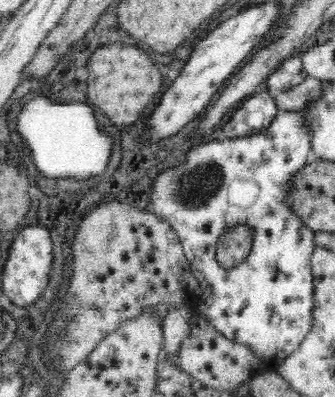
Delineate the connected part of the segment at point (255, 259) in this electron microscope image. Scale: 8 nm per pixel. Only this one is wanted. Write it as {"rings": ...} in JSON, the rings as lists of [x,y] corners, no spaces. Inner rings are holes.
{"rings":[[[283,112],[277,113],[277,116],[273,118],[269,126],[259,129],[256,133],[249,133],[248,135],[239,135],[224,140],[214,140],[210,142],[203,142],[195,148],[191,148],[189,152],[185,152],[183,156],[183,162],[177,162],[167,174],[159,174],[153,182],[153,188],[151,188],[151,204],[153,204],[153,210],[155,214],[162,220],[167,222],[173,227],[173,230],[177,233],[177,236],[182,242],[185,256],[188,258],[190,264],[190,270],[197,281],[199,281],[199,288],[197,288],[196,294],[199,296],[199,301],[195,303],[196,310],[204,315],[204,318],[208,318],[209,323],[219,331],[223,333],[228,340],[235,340],[247,345],[253,349],[253,353],[263,357],[265,362],[275,360],[279,366],[284,358],[287,358],[292,352],[298,350],[301,342],[305,340],[305,336],[309,334],[311,330],[311,322],[313,322],[313,272],[311,270],[311,256],[314,252],[315,241],[313,241],[314,233],[311,227],[305,225],[304,218],[301,218],[301,214],[291,209],[291,203],[289,203],[289,194],[292,194],[293,174],[296,174],[308,164],[312,158],[310,152],[310,137],[308,128],[305,125],[305,114],[303,112]],[[233,226],[250,226],[252,228],[252,247],[250,248],[250,254],[246,260],[243,261],[237,268],[231,267],[231,270],[225,270],[225,267],[219,265],[217,261],[217,242],[220,241],[221,236],[227,232],[229,228]]]}

